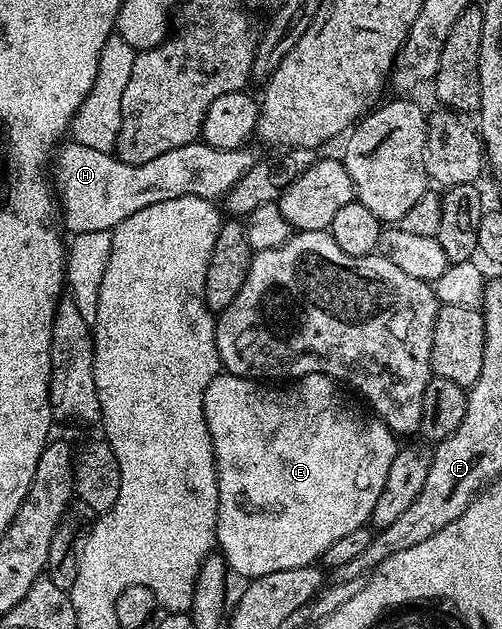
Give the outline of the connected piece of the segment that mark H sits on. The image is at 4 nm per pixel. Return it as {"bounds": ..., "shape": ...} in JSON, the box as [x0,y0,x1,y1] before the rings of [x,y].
{"bounds":[51,142,255,233],"shape":[[[65,142],[56,149],[55,159],[51,164],[51,180],[55,185],[55,196],[59,201],[59,212],[63,217],[63,224],[66,229],[70,228],[70,233],[78,232],[112,232],[118,228],[124,220],[131,218],[131,214],[139,214],[139,210],[143,210],[147,206],[155,206],[155,202],[167,202],[171,198],[183,198],[184,196],[198,196],[204,200],[216,201],[223,198],[231,190],[231,186],[235,186],[235,182],[239,182],[239,178],[243,178],[243,174],[247,174],[247,170],[251,170],[251,166],[255,162],[255,156],[248,152],[248,147],[242,146],[232,148],[231,150],[223,150],[216,148],[204,142],[194,142],[187,146],[179,146],[175,150],[167,150],[167,154],[159,154],[159,158],[151,158],[151,162],[143,162],[142,164],[128,164],[123,162],[121,157],[113,152],[104,152],[103,150],[91,150],[91,146],[83,146],[76,142]]]}

